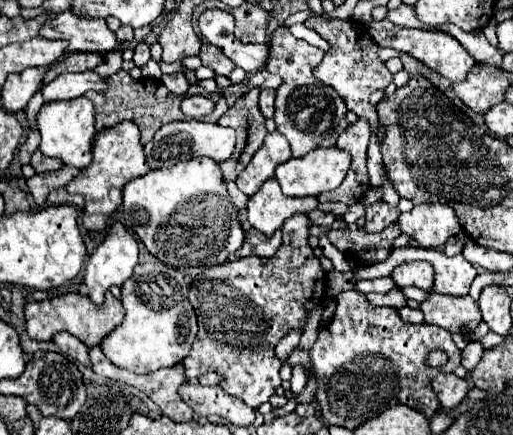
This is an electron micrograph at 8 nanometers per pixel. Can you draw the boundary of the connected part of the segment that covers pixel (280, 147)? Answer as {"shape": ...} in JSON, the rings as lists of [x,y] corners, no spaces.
{"shape":[[[273,131],[265,137],[261,149],[253,155],[251,163],[245,167],[245,171],[237,177],[235,183],[245,195],[255,195],[259,187],[273,177],[275,167],[289,159],[291,159],[291,149],[287,139],[281,133]]]}

